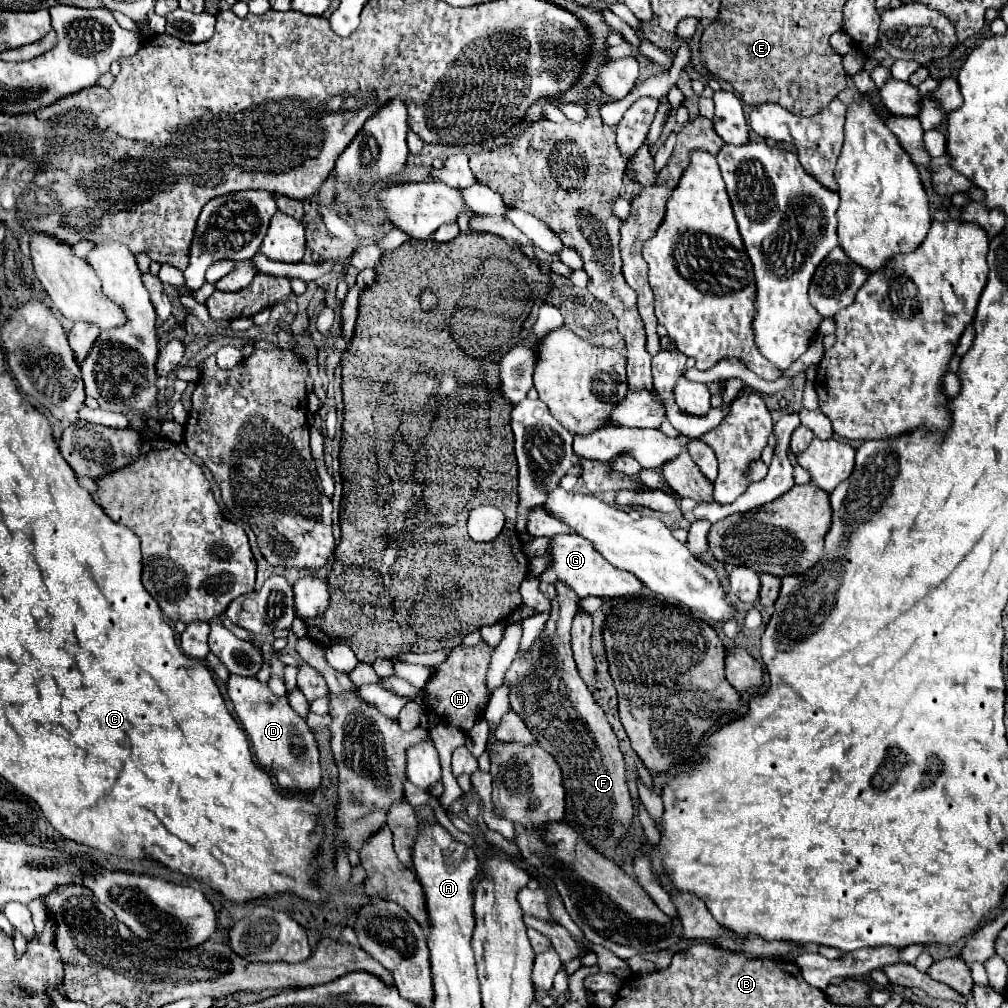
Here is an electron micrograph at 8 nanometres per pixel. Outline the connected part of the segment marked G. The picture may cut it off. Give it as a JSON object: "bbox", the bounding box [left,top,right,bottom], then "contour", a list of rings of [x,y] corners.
{"bbox":[539,534,644,598],"contour":[[[560,534],[558,538],[552,538],[552,556],[554,562],[552,566],[540,574],[539,580],[542,582],[566,582],[580,598],[584,596],[600,596],[600,598],[622,598],[622,596],[640,596],[644,584],[640,578],[634,574],[628,574],[624,570],[618,570],[602,554],[596,552],[590,540],[582,536],[572,536],[572,534]]]}

